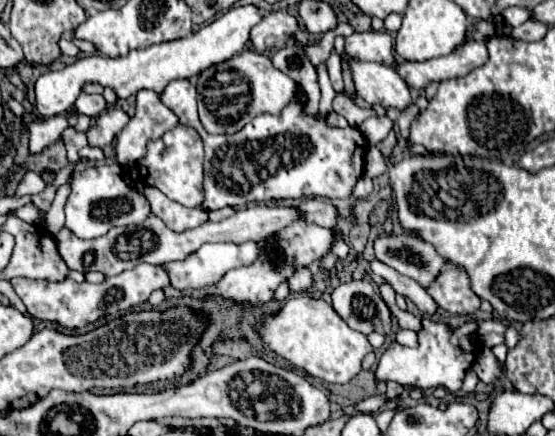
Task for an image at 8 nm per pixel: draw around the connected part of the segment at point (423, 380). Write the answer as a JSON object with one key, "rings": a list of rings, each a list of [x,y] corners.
{"rings":[[[421,319],[423,329],[419,331],[419,347],[403,347],[399,343],[391,343],[389,349],[381,355],[375,377],[379,381],[395,381],[405,387],[417,387],[417,389],[435,389],[445,387],[449,393],[457,393],[461,389],[465,371],[473,365],[479,345],[469,337],[477,331],[475,321],[463,323],[459,329],[449,329],[443,323],[433,323],[431,319]]]}

